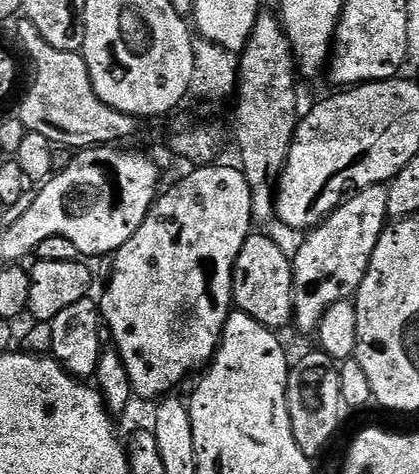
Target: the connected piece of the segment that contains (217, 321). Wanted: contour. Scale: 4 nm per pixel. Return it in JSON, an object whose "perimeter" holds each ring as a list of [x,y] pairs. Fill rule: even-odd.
{"perimeter":[[[203,164],[192,174],[187,174],[176,186],[164,189],[156,198],[151,210],[145,216],[141,228],[133,232],[133,236],[126,242],[120,250],[115,251],[113,261],[115,267],[111,270],[111,279],[107,282],[107,291],[101,297],[101,313],[106,329],[109,331],[109,338],[113,341],[114,349],[118,350],[121,360],[125,360],[125,372],[129,372],[131,389],[136,395],[143,398],[162,399],[170,395],[174,386],[179,386],[186,380],[187,374],[194,370],[202,371],[215,356],[215,351],[219,348],[219,341],[223,335],[223,329],[227,323],[227,318],[233,312],[233,287],[235,284],[235,261],[245,244],[247,235],[252,233],[253,219],[251,217],[251,193],[249,184],[245,180],[242,169],[235,166],[219,166],[220,164]]]}

